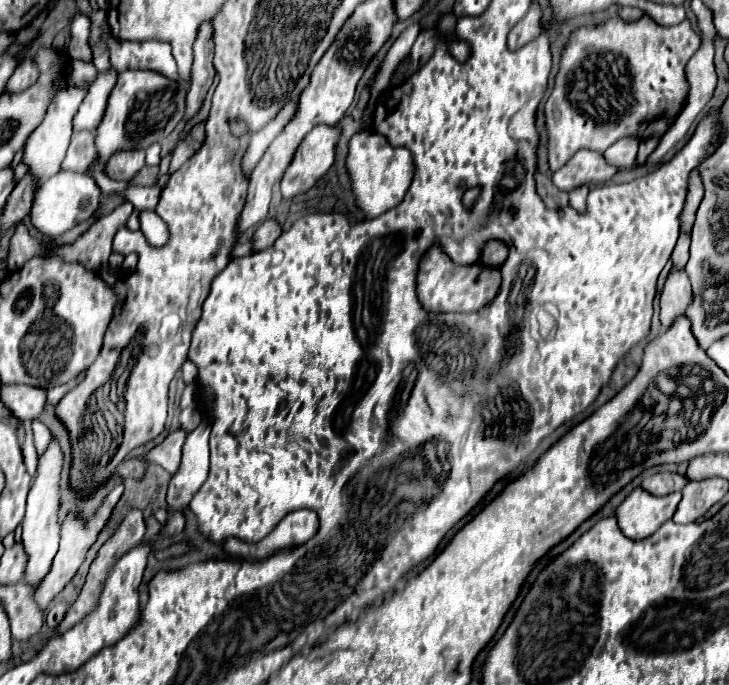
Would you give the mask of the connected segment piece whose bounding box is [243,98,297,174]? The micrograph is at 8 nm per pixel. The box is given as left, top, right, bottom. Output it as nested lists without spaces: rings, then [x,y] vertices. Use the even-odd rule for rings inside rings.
[[[295,98],[293,100],[289,100],[281,110],[279,110],[279,114],[265,126],[265,128],[261,128],[259,132],[255,132],[253,136],[251,136],[251,140],[249,140],[249,146],[247,146],[247,150],[245,150],[245,156],[243,156],[243,174],[251,174],[253,172],[253,168],[257,166],[257,162],[261,160],[261,156],[265,154],[265,150],[269,148],[269,144],[273,142],[273,138],[283,130],[283,126],[293,118],[293,114],[295,114],[295,108],[297,108],[297,104],[295,104]]]

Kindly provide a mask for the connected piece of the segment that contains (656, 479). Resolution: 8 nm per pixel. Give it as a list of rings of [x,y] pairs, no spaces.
[[[655,474],[647,478],[641,486],[653,496],[667,496],[671,492],[681,490],[687,484],[687,478],[681,474]]]

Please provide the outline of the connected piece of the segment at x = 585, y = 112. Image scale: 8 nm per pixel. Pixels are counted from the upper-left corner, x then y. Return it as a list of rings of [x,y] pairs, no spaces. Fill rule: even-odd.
[[[647,16],[635,22],[623,22],[621,18],[609,18],[595,26],[581,26],[569,36],[563,58],[559,62],[559,72],[555,76],[555,86],[545,102],[545,126],[547,126],[547,152],[549,168],[559,170],[577,150],[589,148],[595,152],[605,152],[613,142],[625,136],[645,138],[655,134],[665,134],[673,124],[675,116],[665,118],[665,114],[679,114],[689,92],[685,78],[687,60],[699,50],[701,38],[691,30],[689,20],[683,24],[663,28],[657,26]]]

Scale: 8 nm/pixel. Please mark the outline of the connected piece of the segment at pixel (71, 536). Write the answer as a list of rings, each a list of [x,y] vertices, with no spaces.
[[[119,482],[119,484],[115,484],[115,488],[107,494],[107,498],[103,500],[103,504],[99,506],[99,510],[97,510],[97,514],[93,516],[93,520],[89,520],[89,522],[79,522],[77,518],[73,518],[73,516],[69,516],[65,522],[63,522],[63,528],[61,528],[61,546],[59,546],[59,552],[57,552],[57,556],[55,556],[55,560],[53,560],[53,566],[51,566],[51,572],[47,574],[47,580],[43,580],[43,584],[39,584],[39,592],[35,592],[35,600],[37,600],[37,604],[41,606],[41,608],[47,608],[49,606],[49,602],[65,588],[65,584],[77,574],[77,570],[79,570],[79,566],[83,564],[83,560],[85,560],[85,554],[87,554],[87,550],[95,544],[95,540],[97,540],[97,536],[99,536],[99,532],[103,530],[103,526],[107,524],[107,520],[109,520],[109,516],[111,516],[111,512],[113,512],[113,508],[115,508],[115,504],[119,502],[119,498],[121,498],[121,494],[123,494],[123,484]]]

